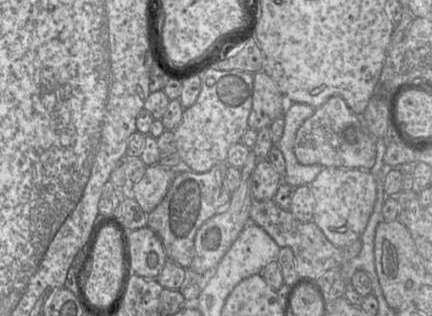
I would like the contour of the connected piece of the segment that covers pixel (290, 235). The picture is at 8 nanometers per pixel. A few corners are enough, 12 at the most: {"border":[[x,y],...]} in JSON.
{"border":[[254,199],[250,221],[290,248],[299,276],[317,279],[343,264],[313,222],[274,200]]}

